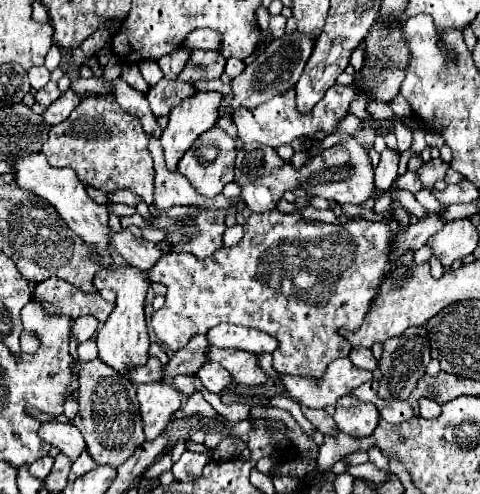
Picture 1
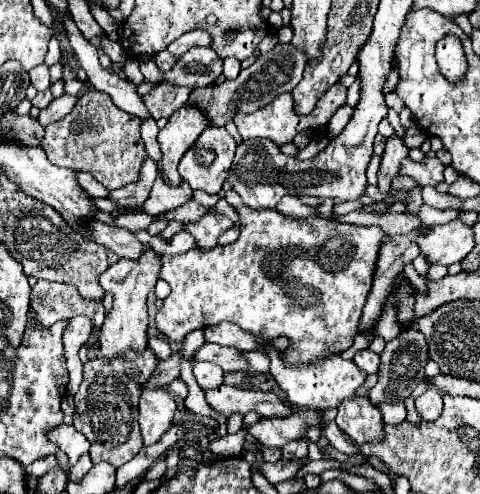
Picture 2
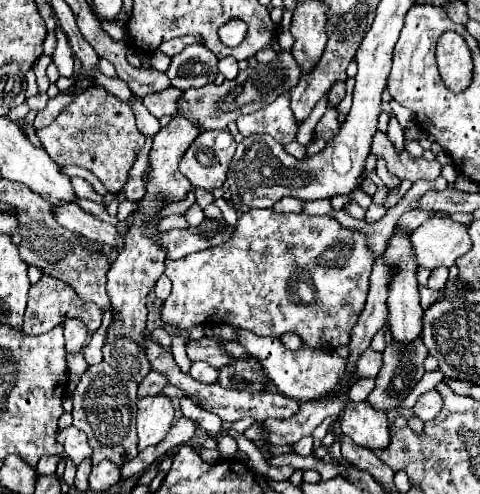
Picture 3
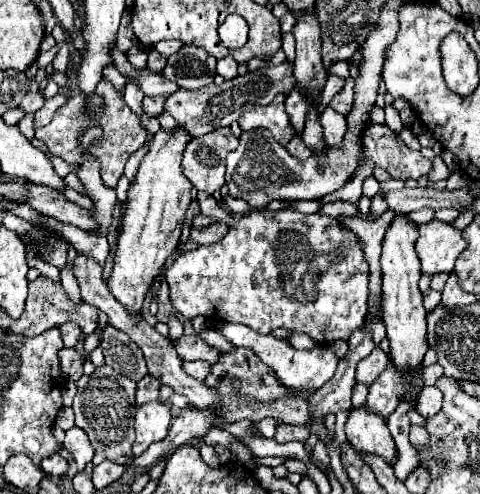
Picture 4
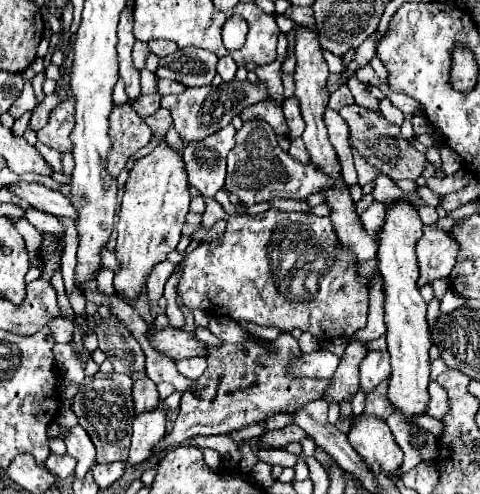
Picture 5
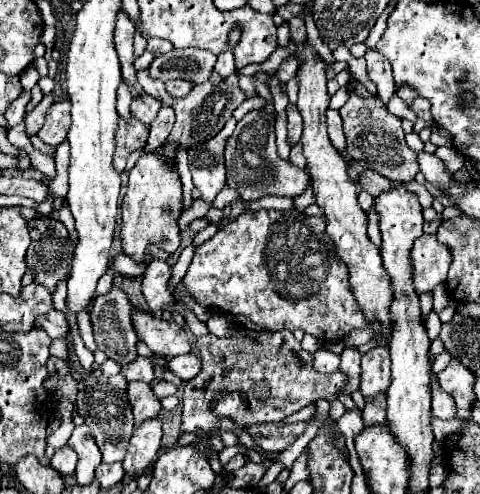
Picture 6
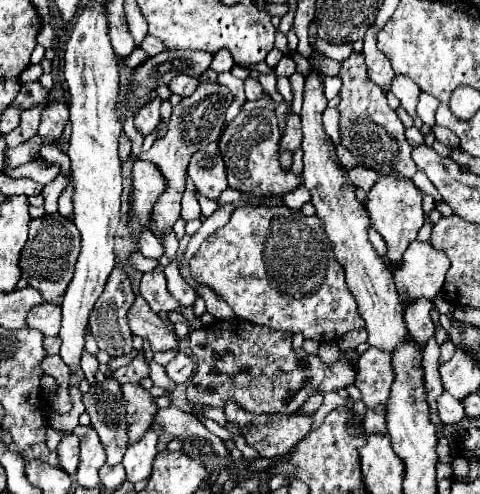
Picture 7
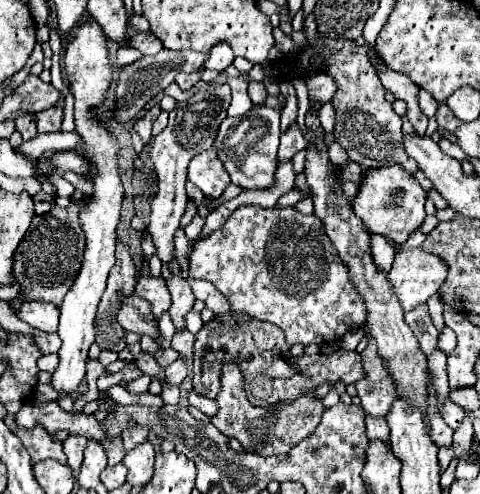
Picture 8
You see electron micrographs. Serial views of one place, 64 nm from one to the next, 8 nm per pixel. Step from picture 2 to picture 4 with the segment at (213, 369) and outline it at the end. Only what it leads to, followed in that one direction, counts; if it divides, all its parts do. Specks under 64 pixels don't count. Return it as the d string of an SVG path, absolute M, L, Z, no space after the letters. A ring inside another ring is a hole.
M184 362L184 372L186 374L190 374L192 378L196 378L196 380L204 380L204 376L208 376L208 372L210 372L210 364L204 364L204 362Z

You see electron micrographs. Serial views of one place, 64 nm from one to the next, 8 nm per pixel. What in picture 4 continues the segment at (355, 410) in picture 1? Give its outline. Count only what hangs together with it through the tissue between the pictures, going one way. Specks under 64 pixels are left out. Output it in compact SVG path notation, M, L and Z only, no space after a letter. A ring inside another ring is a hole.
M366 406L350 408L344 430L348 442L356 450L378 454L384 460L392 460L398 454L394 438L386 426L386 420L376 416L374 412L368 412Z

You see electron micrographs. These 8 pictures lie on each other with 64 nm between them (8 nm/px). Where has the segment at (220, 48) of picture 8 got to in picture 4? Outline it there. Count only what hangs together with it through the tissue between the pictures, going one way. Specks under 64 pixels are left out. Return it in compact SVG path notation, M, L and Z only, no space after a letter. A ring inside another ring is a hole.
M226 56L226 58L218 60L218 74L224 76L226 80L236 76L236 68L238 68L238 62L232 56Z

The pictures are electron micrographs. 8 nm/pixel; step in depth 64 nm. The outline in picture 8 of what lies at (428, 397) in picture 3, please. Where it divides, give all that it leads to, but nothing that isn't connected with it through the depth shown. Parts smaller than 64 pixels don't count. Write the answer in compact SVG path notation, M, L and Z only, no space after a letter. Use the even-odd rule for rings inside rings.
M450 398L444 402L444 406L442 406L442 418L444 418L444 422L452 428L452 430L456 430L458 426L460 426L460 422L462 422L462 418L464 418L464 408L460 408L458 404L454 404Z

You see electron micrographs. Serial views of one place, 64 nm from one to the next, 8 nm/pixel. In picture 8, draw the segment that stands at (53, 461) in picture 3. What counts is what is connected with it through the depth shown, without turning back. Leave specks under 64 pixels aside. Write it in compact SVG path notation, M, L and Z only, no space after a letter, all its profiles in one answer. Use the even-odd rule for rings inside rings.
M70 434L64 442L62 442L62 448L64 448L64 454L66 454L66 458L68 458L68 466L72 468L72 472L74 472L74 476L78 474L78 470L80 470L80 464L82 464L82 460L84 460L84 448L86 448L86 438L84 436L76 436L76 434Z

